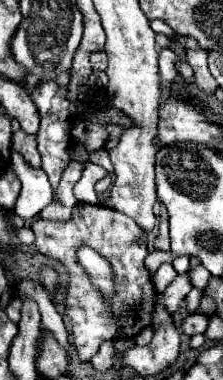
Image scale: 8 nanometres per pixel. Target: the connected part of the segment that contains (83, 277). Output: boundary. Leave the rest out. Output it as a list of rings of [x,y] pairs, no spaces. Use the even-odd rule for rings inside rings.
[[[83,206],[73,208],[71,220],[67,222],[51,222],[41,218],[33,222],[31,228],[37,236],[37,250],[65,264],[65,270],[69,274],[69,280],[65,284],[65,306],[73,326],[73,346],[81,362],[89,362],[105,340],[115,340],[115,336],[135,338],[143,328],[151,324],[157,290],[153,286],[151,272],[143,264],[145,256],[149,254],[149,244],[145,232],[135,224],[135,220],[123,216],[113,208]],[[81,246],[93,248],[111,264],[111,268],[115,270],[115,296],[107,298],[103,296],[103,292],[99,292],[99,288],[95,288],[95,284],[91,284],[87,272],[83,272],[83,266],[75,260],[75,252]]]

